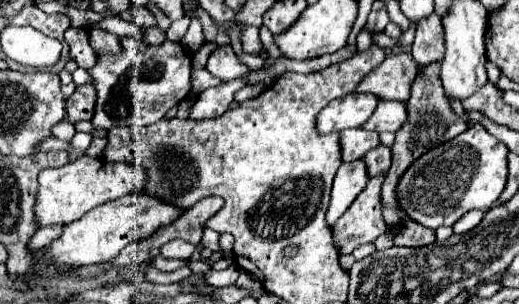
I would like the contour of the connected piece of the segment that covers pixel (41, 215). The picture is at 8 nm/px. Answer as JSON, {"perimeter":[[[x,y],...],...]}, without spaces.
{"perimeter":[[[80,156],[74,162],[68,162],[62,168],[46,168],[38,176],[38,196],[34,204],[36,226],[44,228],[50,224],[70,224],[82,218],[92,208],[106,204],[110,200],[118,200],[134,190],[142,190],[146,184],[146,174],[142,168],[134,168],[122,162],[108,162],[104,158]]]}

